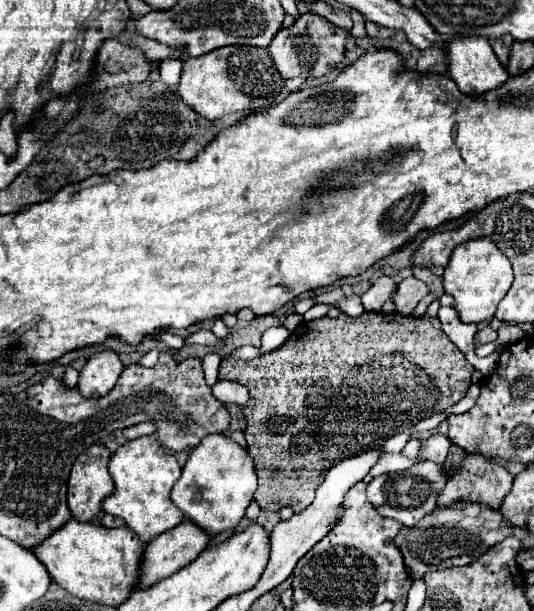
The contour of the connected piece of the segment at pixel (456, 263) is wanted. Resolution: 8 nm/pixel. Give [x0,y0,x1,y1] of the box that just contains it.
[442,240,512,324]

